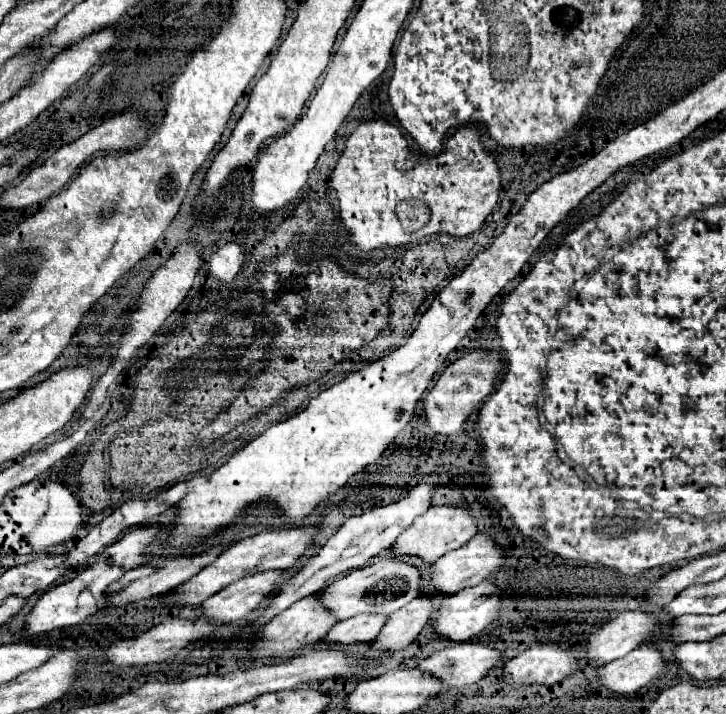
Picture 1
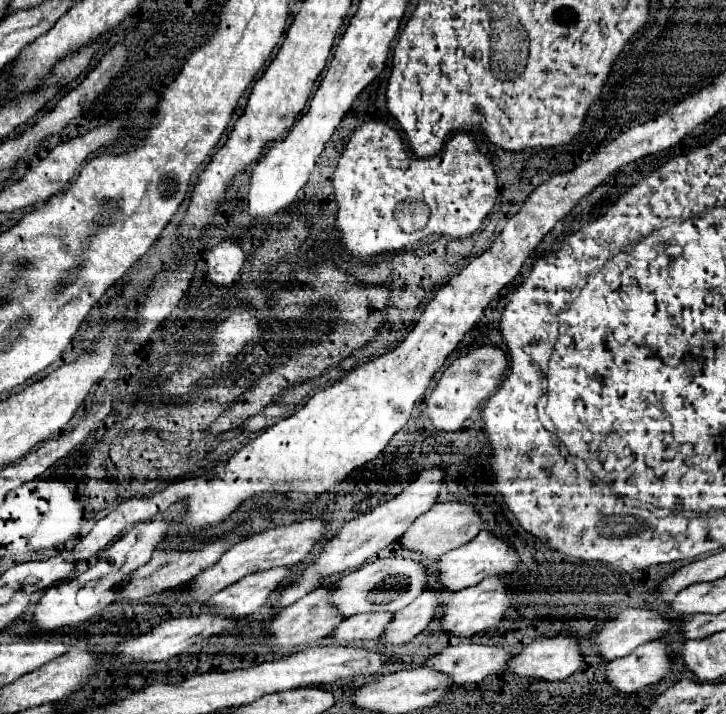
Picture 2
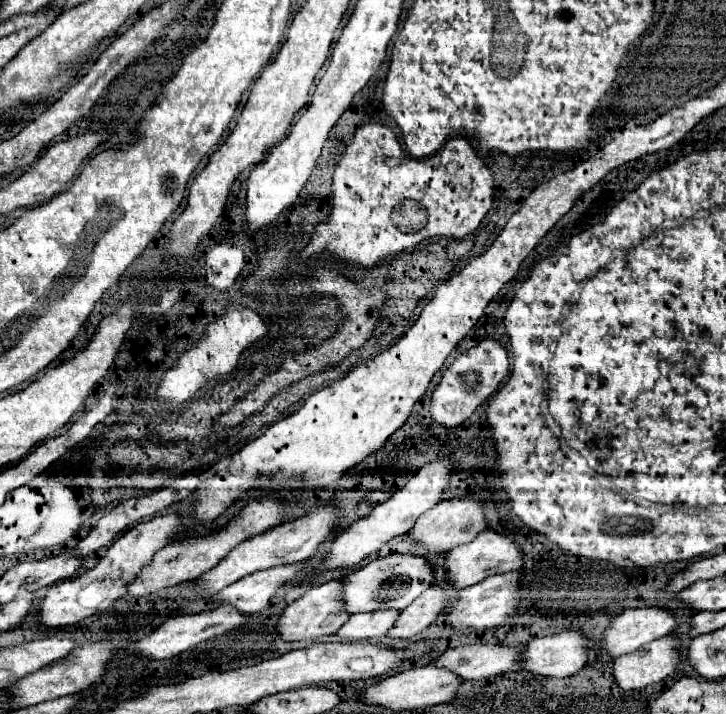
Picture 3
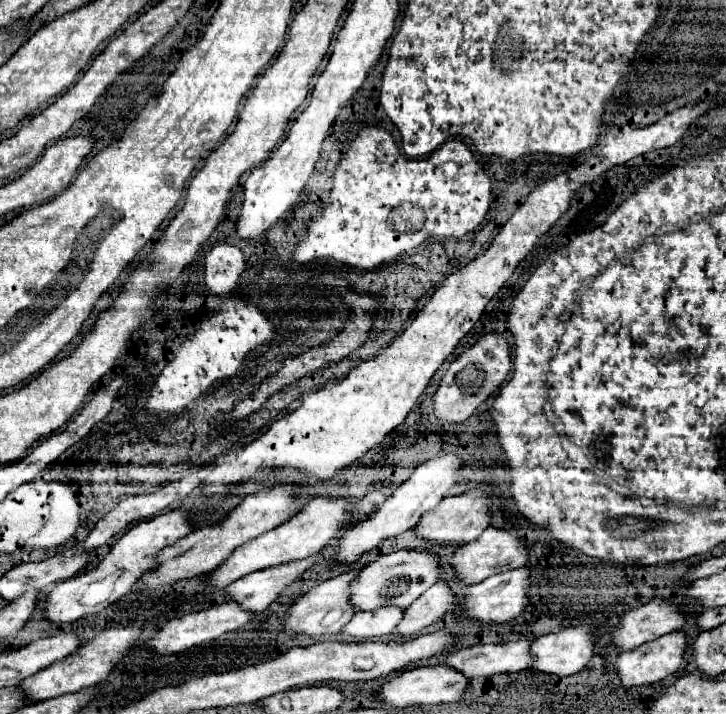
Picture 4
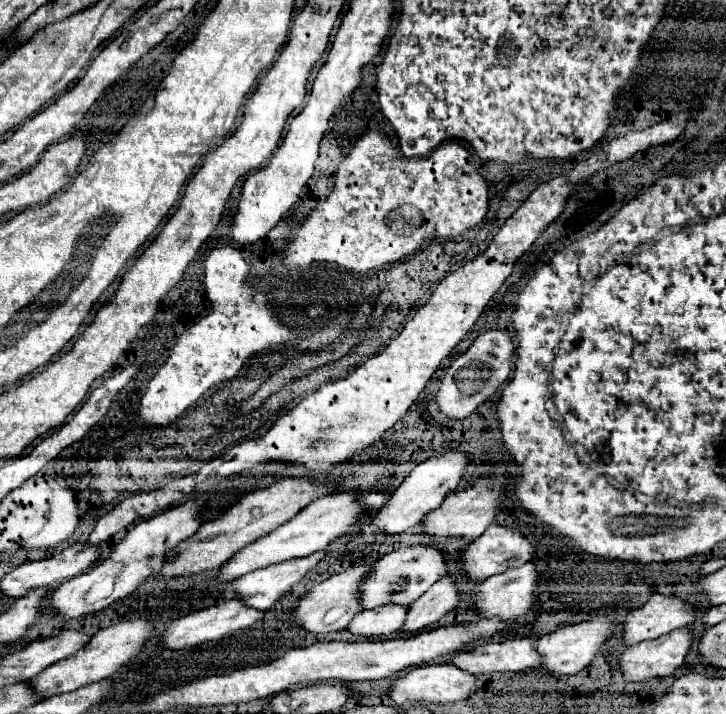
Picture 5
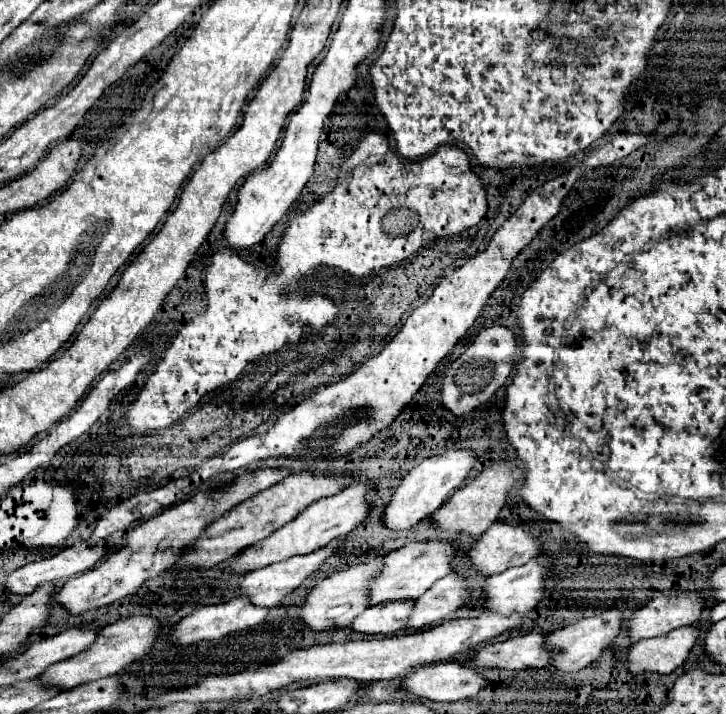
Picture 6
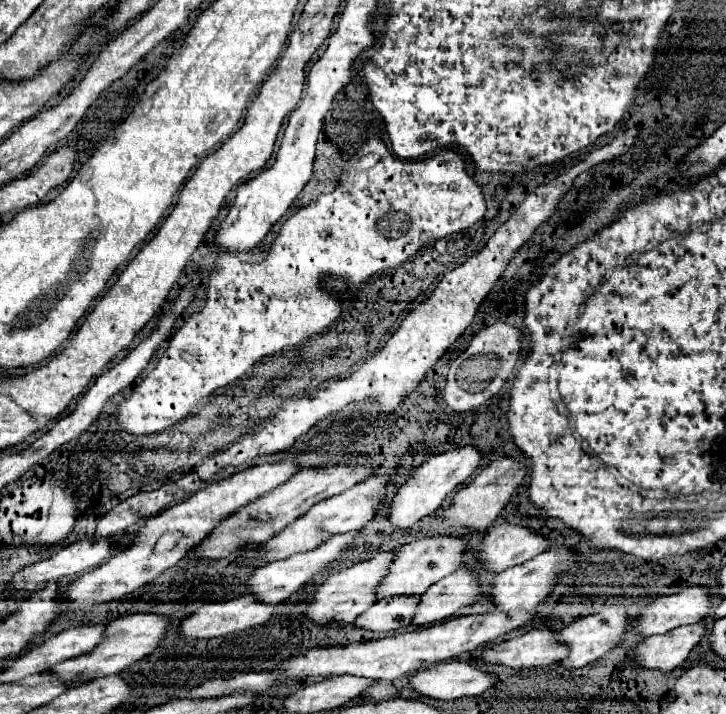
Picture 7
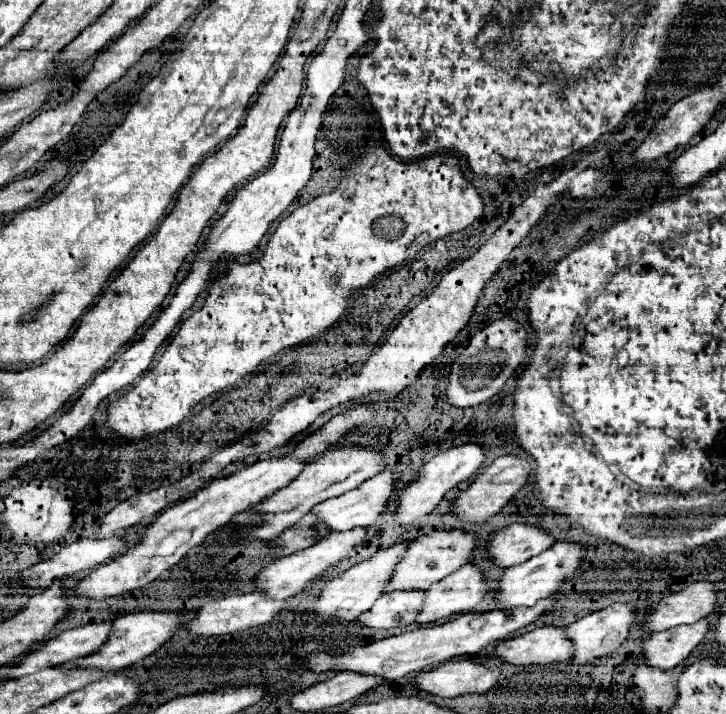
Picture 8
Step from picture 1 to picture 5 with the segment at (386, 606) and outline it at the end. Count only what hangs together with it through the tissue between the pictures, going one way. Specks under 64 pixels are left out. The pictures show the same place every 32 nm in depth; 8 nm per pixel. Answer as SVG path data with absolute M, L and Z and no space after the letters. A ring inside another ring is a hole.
M402 546L382 558L378 558L372 568L366 572L358 596L360 606L364 610L372 610L384 604L400 604L410 606L416 598L420 598L436 580L446 574L446 562L436 546Z

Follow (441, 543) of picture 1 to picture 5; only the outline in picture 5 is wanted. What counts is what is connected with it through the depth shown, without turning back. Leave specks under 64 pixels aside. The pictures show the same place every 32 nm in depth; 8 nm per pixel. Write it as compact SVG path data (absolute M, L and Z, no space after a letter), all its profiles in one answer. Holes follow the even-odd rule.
M486 476L476 480L476 484L468 490L450 494L444 498L444 502L428 512L428 516L424 516L422 520L422 532L430 534L430 536L440 536L440 538L466 538L466 540L474 540L478 538L492 522L498 510L498 504L504 496L504 484L508 480L502 476Z

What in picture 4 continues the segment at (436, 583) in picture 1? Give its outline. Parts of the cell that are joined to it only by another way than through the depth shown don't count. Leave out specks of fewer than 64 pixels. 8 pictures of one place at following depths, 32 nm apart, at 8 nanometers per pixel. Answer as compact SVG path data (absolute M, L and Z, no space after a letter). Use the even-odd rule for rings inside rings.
M490 526L474 542L458 546L452 554L450 566L456 574L456 578L460 580L460 584L468 586L468 584L478 584L492 574L506 572L506 570L512 570L512 568L520 568L520 566L526 564L526 560L528 560L528 548L516 536L512 536L512 532L498 530L498 528Z

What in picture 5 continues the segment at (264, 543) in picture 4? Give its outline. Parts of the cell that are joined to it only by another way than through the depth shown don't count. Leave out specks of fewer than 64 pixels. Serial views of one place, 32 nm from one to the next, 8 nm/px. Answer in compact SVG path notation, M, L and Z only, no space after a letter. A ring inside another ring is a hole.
M344 492L344 494L328 494L328 496L320 496L320 498L312 500L292 520L288 520L286 524L268 532L266 536L262 536L262 540L254 540L246 548L240 548L226 564L222 564L222 568L218 570L218 580L232 582L258 568L266 568L266 566L286 562L292 558L304 558L314 552L326 550L326 546L330 542L344 536L346 532L350 532L356 526L356 522L360 522L362 508L358 504L358 498L360 498L360 494Z

